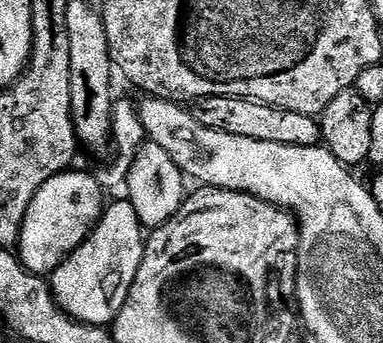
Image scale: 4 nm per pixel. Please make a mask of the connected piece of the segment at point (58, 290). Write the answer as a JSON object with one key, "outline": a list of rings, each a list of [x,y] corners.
{"outline":[[[120,199],[106,206],[90,235],[50,274],[51,290],[57,303],[70,317],[90,325],[110,326],[125,307],[129,287],[141,267],[145,227],[137,219],[130,201]]]}

